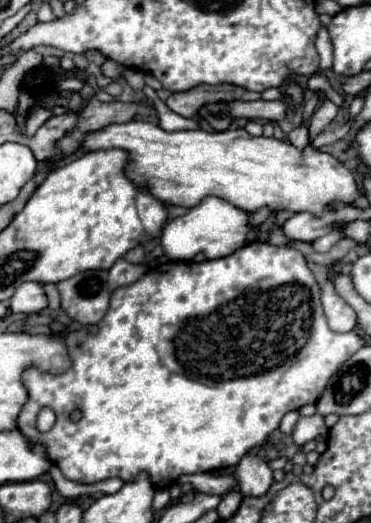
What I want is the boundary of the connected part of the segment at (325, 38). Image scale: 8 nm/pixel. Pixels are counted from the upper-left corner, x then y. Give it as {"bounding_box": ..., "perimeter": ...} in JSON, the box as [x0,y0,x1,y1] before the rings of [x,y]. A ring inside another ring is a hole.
{"bounding_box":[315,26,333,69],"perimeter":[[[322,26],[315,39],[315,47],[319,55],[319,68],[330,69],[333,63],[333,46],[329,38],[328,30]]]}

